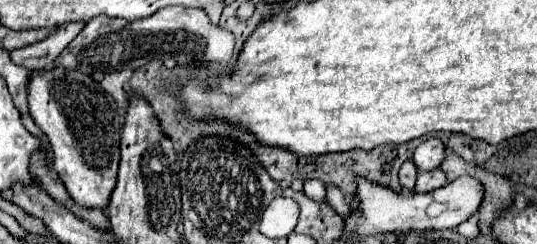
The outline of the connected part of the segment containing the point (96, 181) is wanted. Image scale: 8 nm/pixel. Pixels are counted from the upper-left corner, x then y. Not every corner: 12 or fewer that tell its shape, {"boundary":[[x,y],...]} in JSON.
{"boundary":[[80,71],[30,77],[34,123],[80,207],[106,211],[120,161],[112,95]]}

